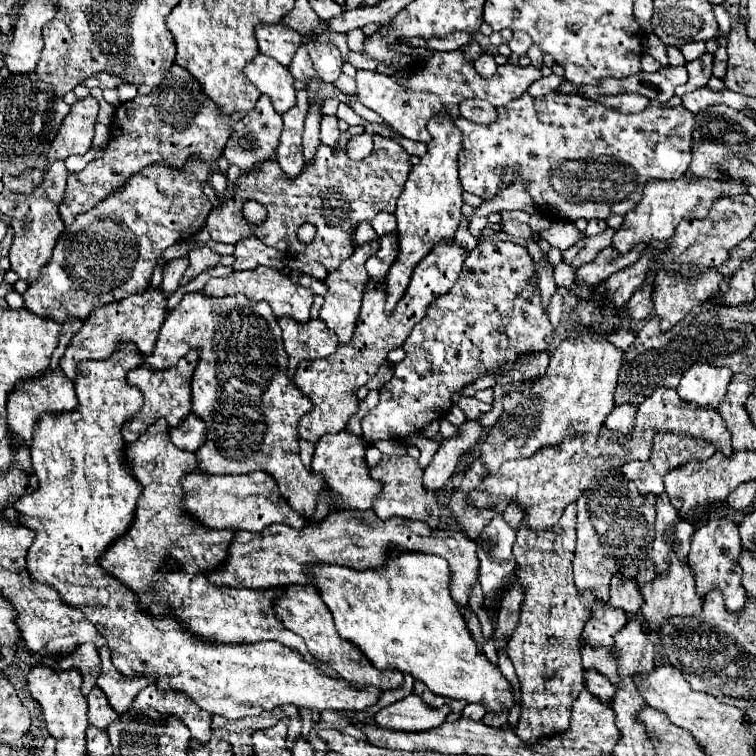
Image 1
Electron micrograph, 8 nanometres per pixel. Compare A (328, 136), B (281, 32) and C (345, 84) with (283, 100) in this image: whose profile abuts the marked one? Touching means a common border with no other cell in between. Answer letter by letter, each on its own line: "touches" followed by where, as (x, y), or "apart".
A: apart
B: touches (274, 59)
C: apart

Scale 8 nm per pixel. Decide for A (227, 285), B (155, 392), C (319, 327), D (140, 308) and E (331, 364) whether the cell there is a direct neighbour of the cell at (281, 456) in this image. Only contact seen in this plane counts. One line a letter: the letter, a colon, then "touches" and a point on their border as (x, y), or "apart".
A: touches (244, 296)
B: touches (174, 365)
C: touches (284, 350)
D: touches (157, 336)
E: touches (307, 412)

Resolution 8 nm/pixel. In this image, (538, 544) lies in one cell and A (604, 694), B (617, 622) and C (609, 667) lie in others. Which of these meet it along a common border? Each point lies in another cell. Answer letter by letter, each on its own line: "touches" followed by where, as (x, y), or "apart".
A: touches (584, 679)
B: touches (586, 623)
C: touches (581, 658)

